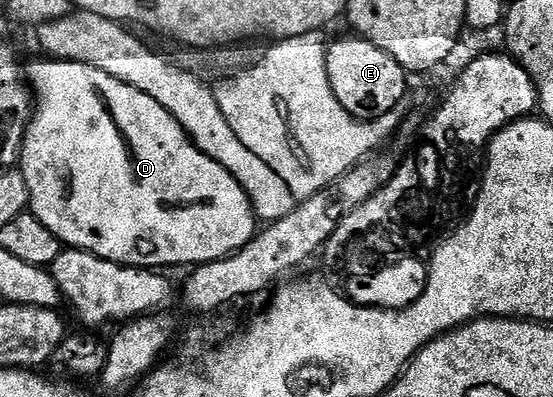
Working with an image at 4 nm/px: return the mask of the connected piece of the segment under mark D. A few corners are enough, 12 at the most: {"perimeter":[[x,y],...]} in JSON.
{"perimeter":[[81,61],[26,69],[30,212],[164,271],[258,218],[150,95]]}

